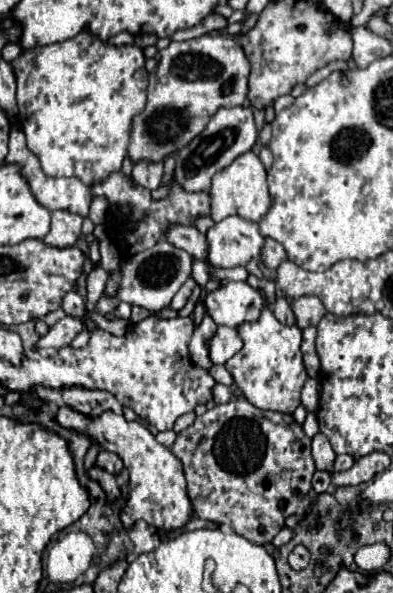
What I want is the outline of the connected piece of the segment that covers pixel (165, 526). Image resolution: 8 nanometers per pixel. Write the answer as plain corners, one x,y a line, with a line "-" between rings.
68,406
60,408
58,422
66,428
74,428
90,436
102,448
116,452
122,458
126,470
130,472
130,496
120,512
120,520
126,530
132,530
138,520
148,522
148,526
154,526
158,532
172,532
188,524
194,514
194,508
186,492
182,462
170,452
170,448
156,442
156,438
144,424
128,422
124,416
118,416
114,412
104,412
104,416
90,420

